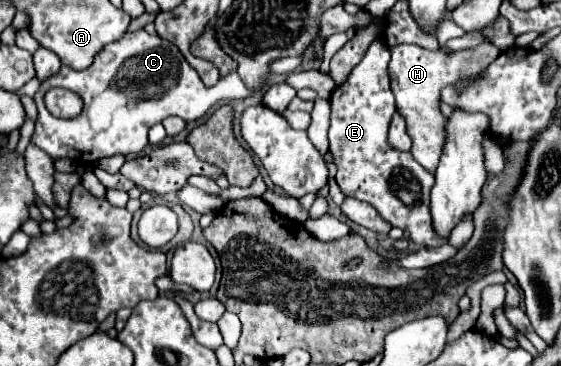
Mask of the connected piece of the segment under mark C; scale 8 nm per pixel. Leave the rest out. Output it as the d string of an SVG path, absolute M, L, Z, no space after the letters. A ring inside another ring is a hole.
M139 30L139 34L125 34L119 42L113 42L101 50L101 54L95 58L93 66L89 70L69 70L67 66L61 68L57 78L51 78L49 82L43 82L39 92L35 94L35 104L39 108L39 122L35 126L35 132L31 136L31 142L37 144L41 150L45 150L53 160L59 158L69 158L75 164L95 164L97 160L105 156L113 156L117 152L121 154L139 154L147 148L147 132L153 124L161 122L167 116L181 116L183 120L197 120L201 118L213 104L219 100L235 100L235 98L245 98L255 94L257 90L247 90L247 86L241 82L237 72L221 78L215 86L205 88L197 72L189 66L189 62L179 54L179 50L171 44L165 42L159 36L151 36L145 30ZM49 88L67 88L77 92L83 98L83 110L79 116L61 120L55 118L51 112L45 108L45 94Z

